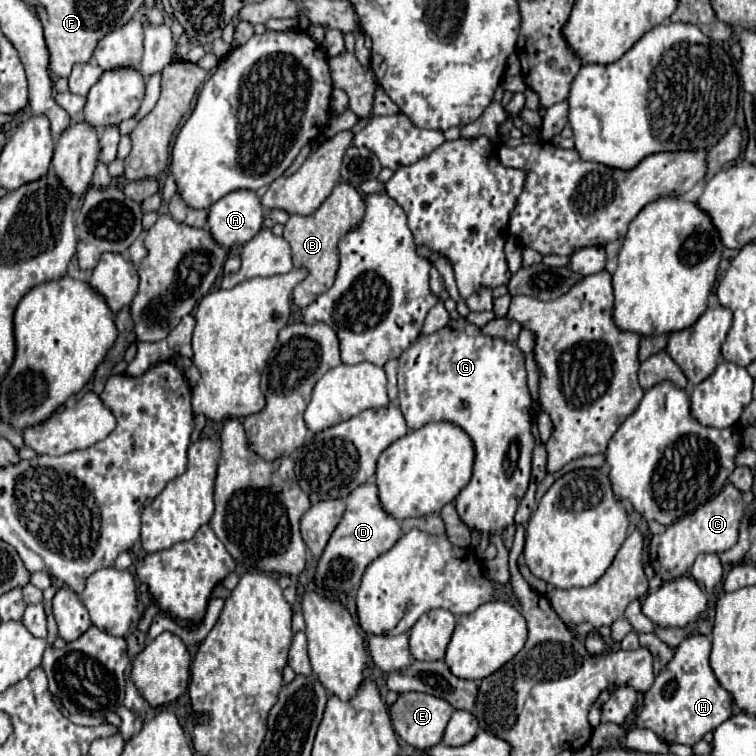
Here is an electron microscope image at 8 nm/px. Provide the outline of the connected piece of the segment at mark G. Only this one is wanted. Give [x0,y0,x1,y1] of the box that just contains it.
[398,319,536,535]

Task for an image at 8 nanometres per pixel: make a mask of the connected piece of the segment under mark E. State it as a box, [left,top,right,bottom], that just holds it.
[390,693,454,747]

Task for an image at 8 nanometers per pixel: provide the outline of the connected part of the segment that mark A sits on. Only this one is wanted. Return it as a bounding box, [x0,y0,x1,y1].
[208,189,262,249]

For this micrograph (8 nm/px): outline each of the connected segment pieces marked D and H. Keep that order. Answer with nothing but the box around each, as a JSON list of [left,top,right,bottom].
[[316,483,402,589],[636,635,732,745]]

